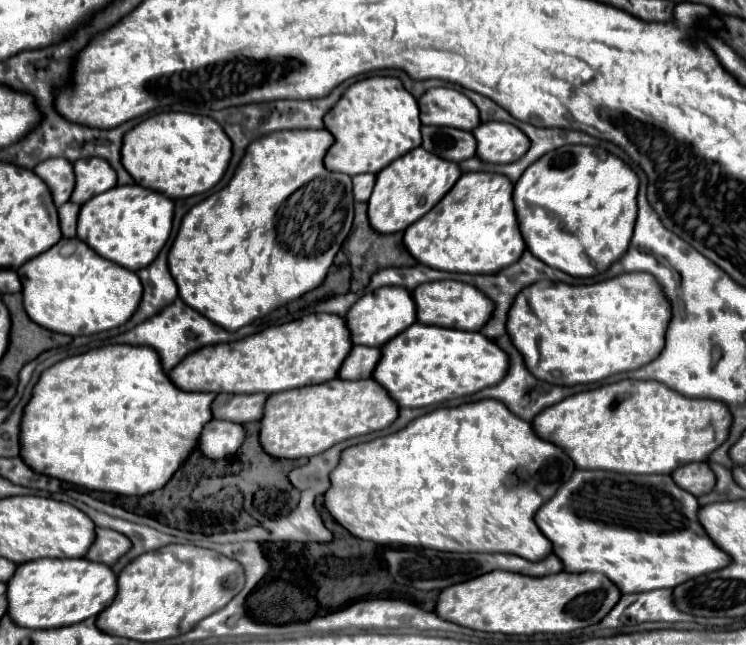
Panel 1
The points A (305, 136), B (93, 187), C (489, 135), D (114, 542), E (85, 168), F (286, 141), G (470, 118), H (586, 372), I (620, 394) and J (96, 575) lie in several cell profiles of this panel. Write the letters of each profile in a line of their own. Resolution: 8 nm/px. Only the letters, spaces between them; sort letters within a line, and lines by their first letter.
A F
B E
C
D
G
H
I
J

